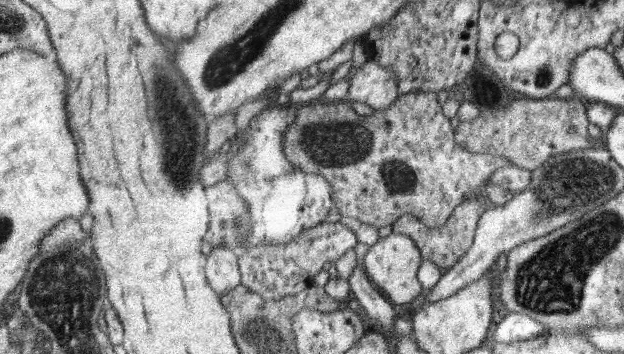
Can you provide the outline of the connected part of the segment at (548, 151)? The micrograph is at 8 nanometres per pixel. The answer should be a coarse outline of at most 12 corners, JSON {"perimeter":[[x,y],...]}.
{"perimeter":[[515,100],[460,121],[475,155],[535,170],[551,156],[602,147],[583,103]]}

